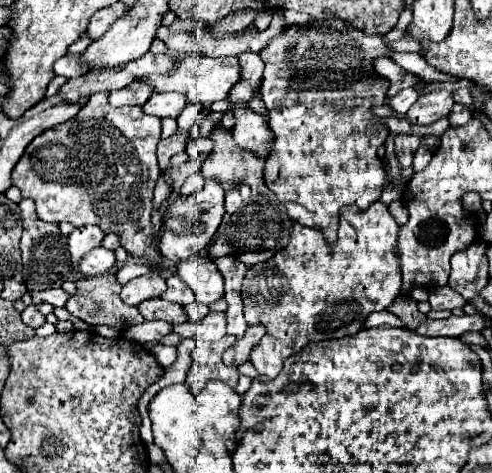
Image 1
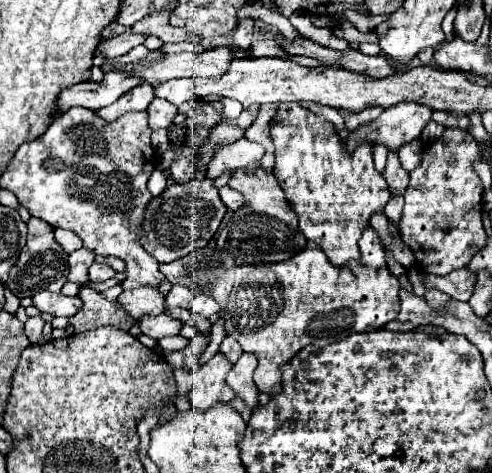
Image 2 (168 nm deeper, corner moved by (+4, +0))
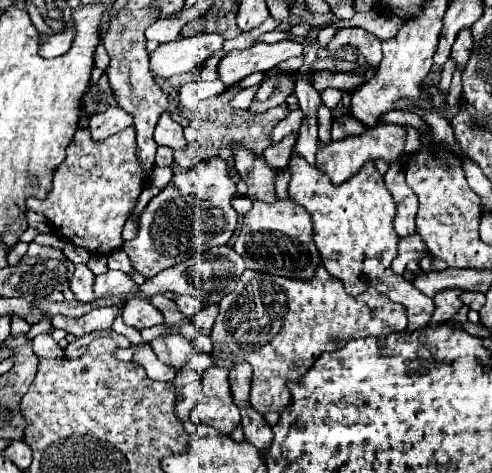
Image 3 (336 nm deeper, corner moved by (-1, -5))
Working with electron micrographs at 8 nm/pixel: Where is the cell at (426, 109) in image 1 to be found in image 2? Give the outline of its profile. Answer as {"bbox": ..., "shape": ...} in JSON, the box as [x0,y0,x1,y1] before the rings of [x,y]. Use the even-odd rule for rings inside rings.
{"bbox":[346,102,432,150],"shape":[[[402,102],[386,108],[376,120],[356,128],[346,146],[354,146],[354,138],[358,142],[382,142],[390,150],[398,150],[400,146],[420,138],[424,126],[430,122],[432,112],[428,106],[416,102]]]}

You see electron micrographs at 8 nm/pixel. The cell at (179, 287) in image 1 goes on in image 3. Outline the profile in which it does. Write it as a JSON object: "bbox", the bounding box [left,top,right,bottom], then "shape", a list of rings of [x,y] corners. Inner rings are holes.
{"bbox":[175,295,207,319],"shape":[[[177,295],[175,303],[177,303],[179,311],[181,311],[187,319],[193,319],[193,317],[197,315],[197,311],[207,305],[207,299],[199,299],[199,297],[195,297],[195,295]]]}

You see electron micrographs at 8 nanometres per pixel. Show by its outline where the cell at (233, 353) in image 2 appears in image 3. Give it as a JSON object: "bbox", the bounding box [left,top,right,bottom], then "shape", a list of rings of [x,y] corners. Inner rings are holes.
{"bbox":[229,363,251,407],"shape":[[[237,363],[235,369],[229,373],[233,399],[237,407],[249,405],[249,387],[251,387],[251,365],[249,363]]]}

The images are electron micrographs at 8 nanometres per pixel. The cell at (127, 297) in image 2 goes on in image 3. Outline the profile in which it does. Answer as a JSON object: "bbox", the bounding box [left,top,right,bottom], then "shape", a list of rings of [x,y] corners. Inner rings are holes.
{"bbox":[121,299,163,331],"shape":[[[149,299],[127,301],[121,311],[121,317],[123,317],[123,323],[127,323],[129,327],[133,327],[137,331],[163,323],[163,315],[159,315],[159,311],[155,311],[155,307],[151,305]]]}

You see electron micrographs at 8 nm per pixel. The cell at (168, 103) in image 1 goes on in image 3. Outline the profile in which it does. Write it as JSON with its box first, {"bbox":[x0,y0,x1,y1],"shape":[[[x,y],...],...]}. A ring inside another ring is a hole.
{"bbox":[153,113,187,151],"shape":[[[169,113],[161,115],[157,127],[155,127],[155,135],[153,135],[155,143],[157,145],[163,145],[163,147],[171,147],[173,151],[177,149],[185,149],[187,141],[183,137],[183,127],[179,123],[175,123]]]}

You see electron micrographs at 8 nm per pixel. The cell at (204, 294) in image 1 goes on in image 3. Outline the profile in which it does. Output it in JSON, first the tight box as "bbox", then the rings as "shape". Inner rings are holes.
{"bbox":[193,305,217,329],"shape":[[[207,305],[207,307],[203,307],[203,311],[199,311],[193,317],[193,325],[197,329],[211,329],[215,323],[215,317],[217,317],[217,305]]]}

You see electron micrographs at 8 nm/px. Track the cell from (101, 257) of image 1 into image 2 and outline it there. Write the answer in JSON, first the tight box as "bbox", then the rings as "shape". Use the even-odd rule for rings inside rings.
{"bbox":[88,262,116,282],"shape":[[[94,262],[94,264],[90,266],[88,276],[90,276],[92,282],[104,282],[104,280],[108,280],[108,278],[114,278],[116,272],[114,272],[114,268],[110,268],[108,264],[98,264],[98,262]]]}

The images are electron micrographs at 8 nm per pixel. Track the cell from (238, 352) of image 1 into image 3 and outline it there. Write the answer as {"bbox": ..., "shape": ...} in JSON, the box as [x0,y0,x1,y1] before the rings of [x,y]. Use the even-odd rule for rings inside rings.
{"bbox":[241,405,273,453],"shape":[[[249,405],[241,407],[241,425],[245,431],[245,441],[251,443],[259,453],[265,453],[271,447],[273,443],[271,427],[263,419],[263,415],[253,411]]]}

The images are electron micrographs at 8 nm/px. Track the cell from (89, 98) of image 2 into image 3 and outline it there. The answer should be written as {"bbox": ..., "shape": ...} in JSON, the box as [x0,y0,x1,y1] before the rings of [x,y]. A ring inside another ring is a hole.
{"bbox":[151,33,223,77],"shape":[[[203,33],[187,39],[177,39],[171,43],[163,43],[151,55],[151,71],[153,75],[173,77],[181,73],[189,73],[199,67],[205,59],[223,49],[223,37],[219,33]]]}

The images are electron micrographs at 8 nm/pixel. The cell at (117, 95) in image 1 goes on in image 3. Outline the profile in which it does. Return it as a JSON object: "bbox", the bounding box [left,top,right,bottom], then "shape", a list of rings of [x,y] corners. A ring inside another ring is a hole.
{"bbox":[89,107,131,143],"shape":[[[109,107],[105,113],[93,115],[89,119],[89,131],[91,131],[91,139],[95,139],[95,143],[105,141],[107,137],[115,135],[117,131],[123,131],[127,127],[131,127],[131,115],[127,115],[127,111],[123,111],[121,107]]]}

